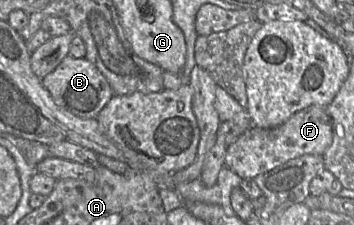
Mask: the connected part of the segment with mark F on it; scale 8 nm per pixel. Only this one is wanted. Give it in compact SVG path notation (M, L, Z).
M311 105L292 115L285 123L274 128L258 128L251 126L236 141L227 146L225 167L229 168L243 180L252 180L260 174L304 155L322 155L333 141L332 119L326 107Z

